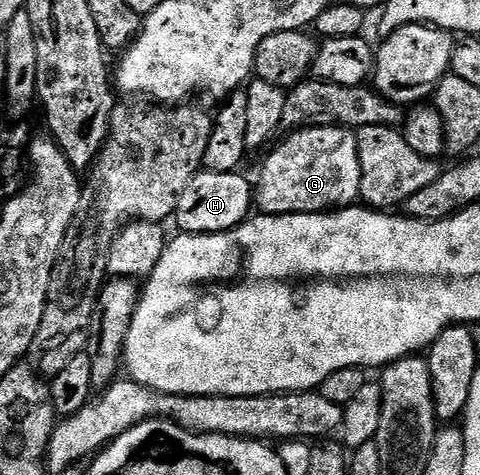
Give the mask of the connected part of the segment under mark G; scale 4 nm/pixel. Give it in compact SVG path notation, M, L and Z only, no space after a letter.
M305 126L302 130L296 130L288 133L286 136L288 138L264 160L263 171L259 174L259 182L257 178L257 189L253 194L253 202L257 207L259 214L322 214L324 212L356 205L356 203L360 201L362 195L361 180L363 179L363 173L361 172L359 139L356 131L345 126Z

